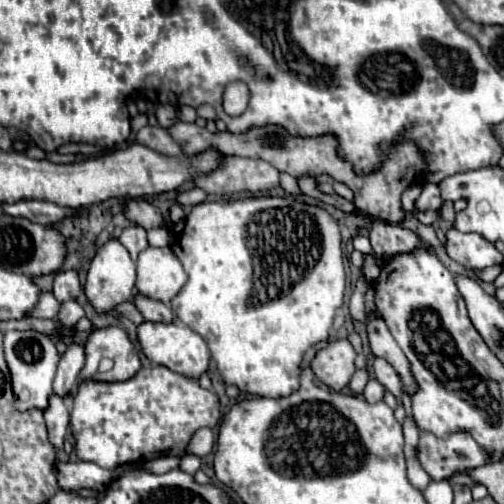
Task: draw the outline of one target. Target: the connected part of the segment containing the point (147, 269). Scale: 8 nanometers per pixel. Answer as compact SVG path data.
M148 246L146 250L142 250L138 256L136 272L138 292L146 298L160 300L164 304L170 304L172 298L180 294L182 286L188 280L182 262L176 258L170 246L164 248Z

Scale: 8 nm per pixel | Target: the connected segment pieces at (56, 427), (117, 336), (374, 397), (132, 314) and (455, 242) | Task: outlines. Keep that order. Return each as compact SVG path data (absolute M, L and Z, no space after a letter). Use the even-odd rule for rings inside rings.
M52 394L50 406L44 412L44 420L46 420L46 428L48 428L48 438L58 452L58 460L68 462L68 454L64 454L64 450L62 450L64 434L68 430L68 404L62 398L54 398L54 394Z
M108 326L90 332L84 350L86 350L86 366L82 368L80 380L94 378L102 382L120 382L132 378L142 368L140 354L132 344L128 332L118 326ZM102 358L114 360L112 370L108 372L98 370Z
M370 378L366 388L364 388L364 398L368 402L378 402L378 400L384 398L384 394L386 394L386 388L376 378Z
M124 302L122 306L118 306L118 312L122 314L122 316L126 316L128 320L132 320L136 326L140 326L142 322L144 322L144 316L142 316L142 312L132 304L132 302Z
M450 228L446 232L444 248L452 260L466 268L484 270L502 264L502 254L496 250L496 246L474 232L460 232L456 228Z

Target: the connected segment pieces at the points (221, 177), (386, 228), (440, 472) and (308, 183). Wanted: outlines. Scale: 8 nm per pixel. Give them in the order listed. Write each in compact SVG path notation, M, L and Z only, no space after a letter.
M220 156L220 166L192 178L194 186L206 194L232 194L232 192L260 192L278 186L278 170L264 160Z
M372 220L368 228L370 228L372 248L376 250L380 262L388 262L398 254L410 254L416 248L428 248L426 242L416 232L402 228L398 224Z
M422 430L418 460L432 480L446 480L456 472L486 464L486 454L468 434L436 438L434 434Z
M300 176L300 178L298 178L298 186L300 186L300 190L302 190L304 194L308 194L308 196L312 196L312 198L318 198L318 200L328 202L328 204L332 202L330 196L326 196L324 192L318 190L318 182L316 182L316 178L312 178L312 176Z

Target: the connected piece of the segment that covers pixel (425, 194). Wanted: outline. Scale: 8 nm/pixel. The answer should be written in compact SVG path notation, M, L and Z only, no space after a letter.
M424 184L422 186L422 194L416 202L416 208L420 210L440 210L442 208L442 198L440 198L440 190L436 184Z

